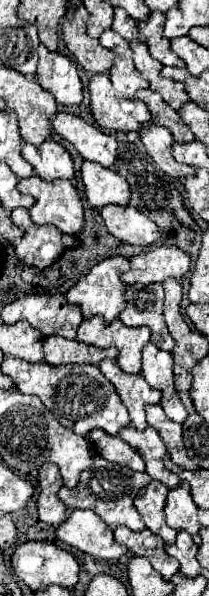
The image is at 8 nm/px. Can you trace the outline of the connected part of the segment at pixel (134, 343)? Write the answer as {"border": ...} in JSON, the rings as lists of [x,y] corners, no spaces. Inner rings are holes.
{"border":[[[94,315],[80,323],[78,341],[90,343],[96,347],[116,347],[120,351],[118,355],[120,369],[124,369],[126,373],[140,373],[140,365],[142,365],[140,351],[150,341],[150,329],[126,327],[118,319],[106,325],[104,317]]]}

